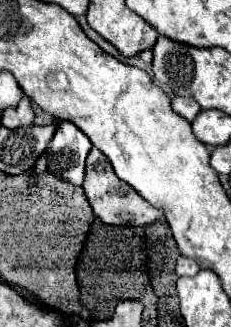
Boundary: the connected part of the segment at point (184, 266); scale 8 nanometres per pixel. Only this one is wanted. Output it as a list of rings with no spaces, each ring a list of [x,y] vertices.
[[[178,257],[178,261],[176,261],[176,275],[178,277],[182,277],[182,275],[186,275],[186,277],[190,277],[190,275],[196,275],[200,271],[200,267],[198,267],[198,263],[194,261],[194,259],[190,259],[190,257]]]

